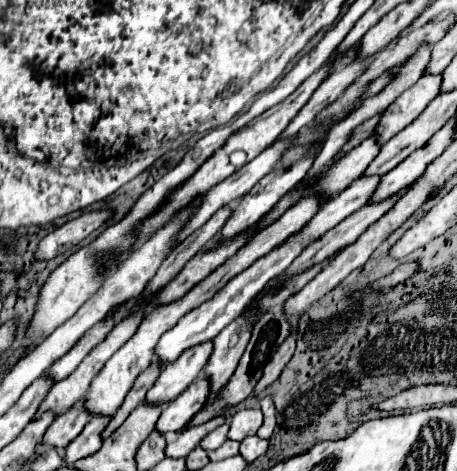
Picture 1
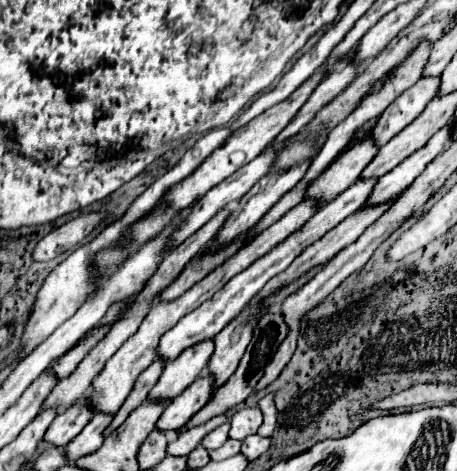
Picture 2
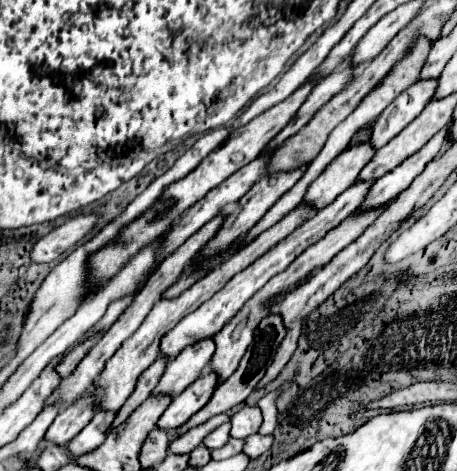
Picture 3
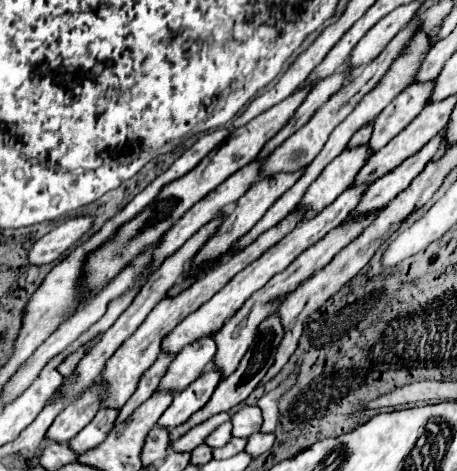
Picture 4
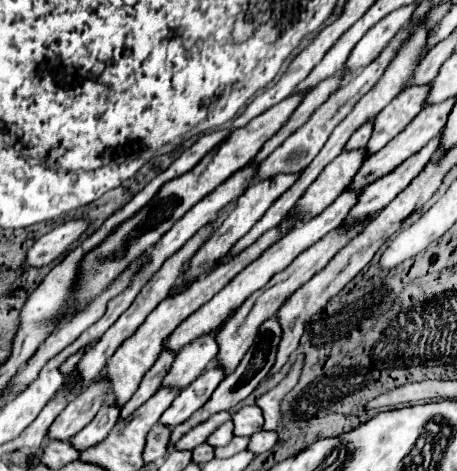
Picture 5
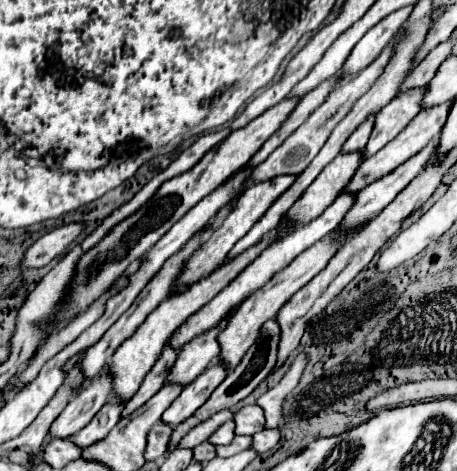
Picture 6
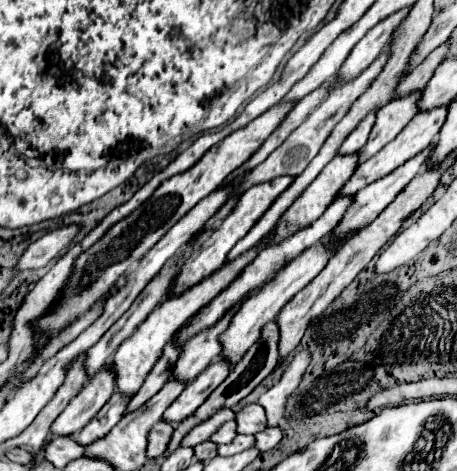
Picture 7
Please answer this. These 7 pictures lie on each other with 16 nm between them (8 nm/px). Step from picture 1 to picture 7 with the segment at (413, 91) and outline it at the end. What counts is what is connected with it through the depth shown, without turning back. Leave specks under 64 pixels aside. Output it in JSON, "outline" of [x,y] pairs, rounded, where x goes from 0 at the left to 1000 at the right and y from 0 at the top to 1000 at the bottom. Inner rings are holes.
{"outline":[[[906,195],[902,204],[888,204],[884,212],[858,212],[823,242],[823,263],[805,289],[805,301],[779,323],[783,348],[796,348],[805,335],[814,335],[827,318],[836,318],[858,293],[875,285],[875,276],[902,255],[902,246],[915,238],[910,212],[919,208],[919,195]]]}

